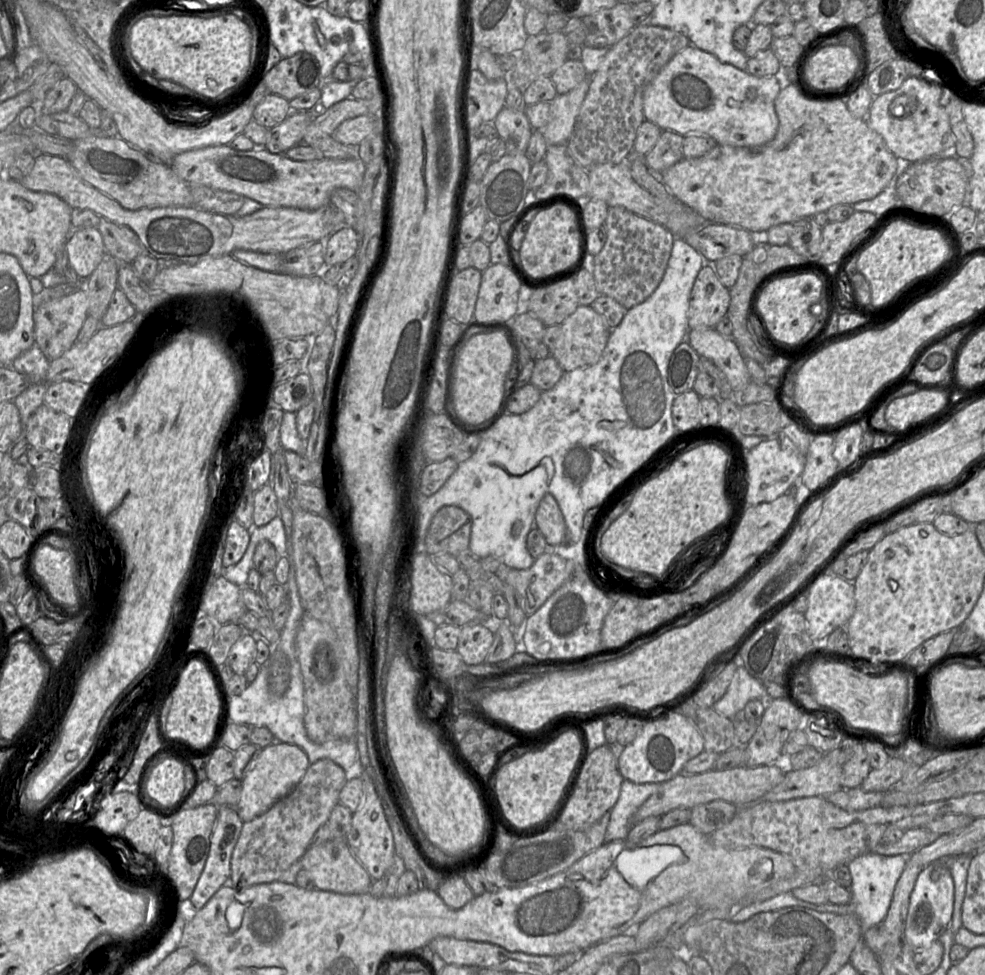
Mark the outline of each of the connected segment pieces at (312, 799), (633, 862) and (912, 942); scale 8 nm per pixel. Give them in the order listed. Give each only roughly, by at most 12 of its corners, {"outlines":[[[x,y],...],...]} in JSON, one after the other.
{"outlines":[[[328,758],[244,822],[234,889],[278,881],[329,820],[352,774]],[[678,846],[625,848],[616,867],[644,890],[668,866],[684,862]],[[935,861],[910,896],[904,935],[916,951],[952,919],[954,880]]]}

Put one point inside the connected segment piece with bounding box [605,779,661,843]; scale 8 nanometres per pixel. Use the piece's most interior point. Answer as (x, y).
(632, 795)

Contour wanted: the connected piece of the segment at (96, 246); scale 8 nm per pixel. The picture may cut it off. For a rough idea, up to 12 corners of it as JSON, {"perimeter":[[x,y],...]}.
{"perimeter":[[98,228],[74,229],[69,263],[86,280],[105,255]]}

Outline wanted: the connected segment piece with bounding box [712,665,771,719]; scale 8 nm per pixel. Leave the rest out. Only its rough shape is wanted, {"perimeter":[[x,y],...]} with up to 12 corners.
{"perimeter":[[739,665],[712,708],[735,719],[754,699],[771,700],[763,682]]}

